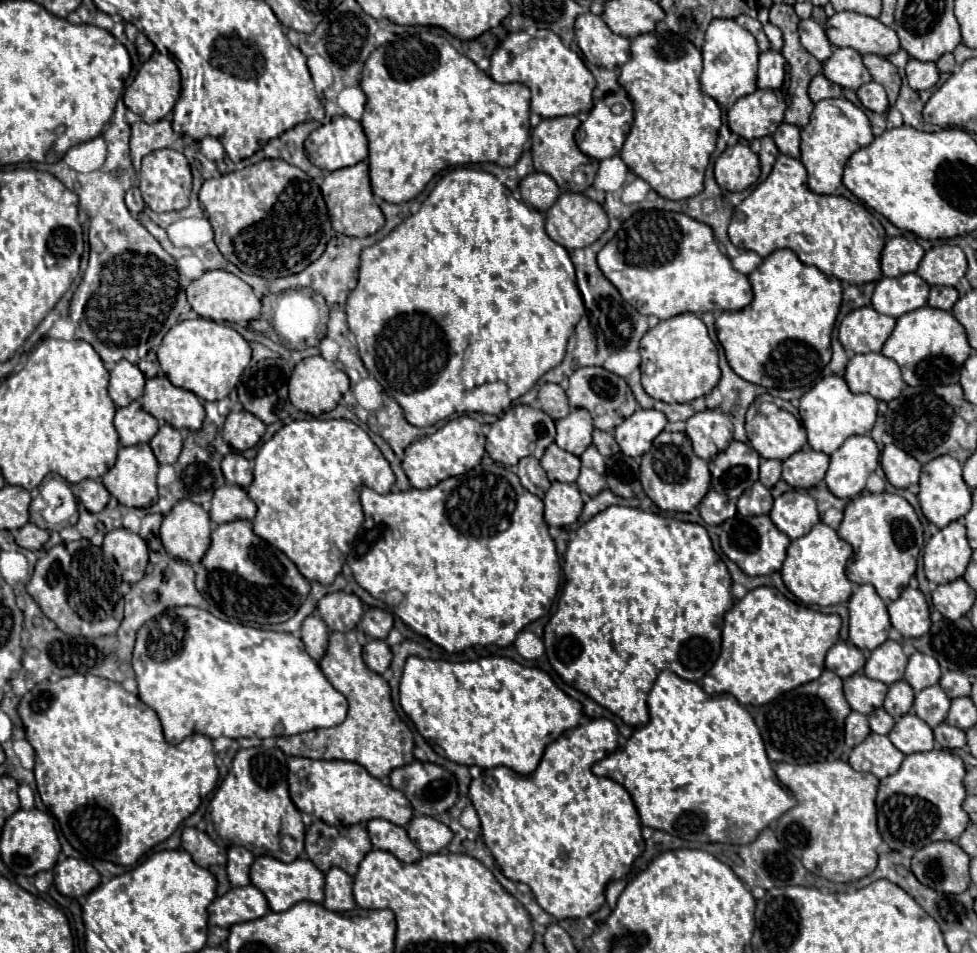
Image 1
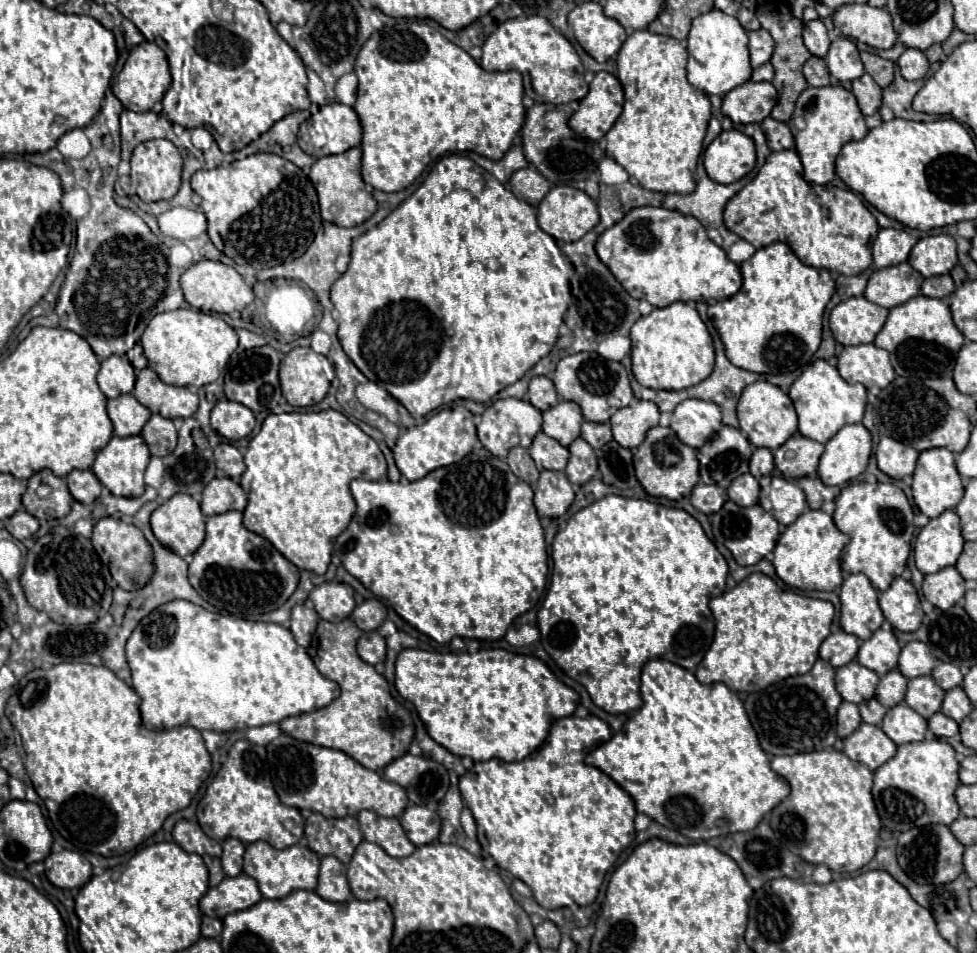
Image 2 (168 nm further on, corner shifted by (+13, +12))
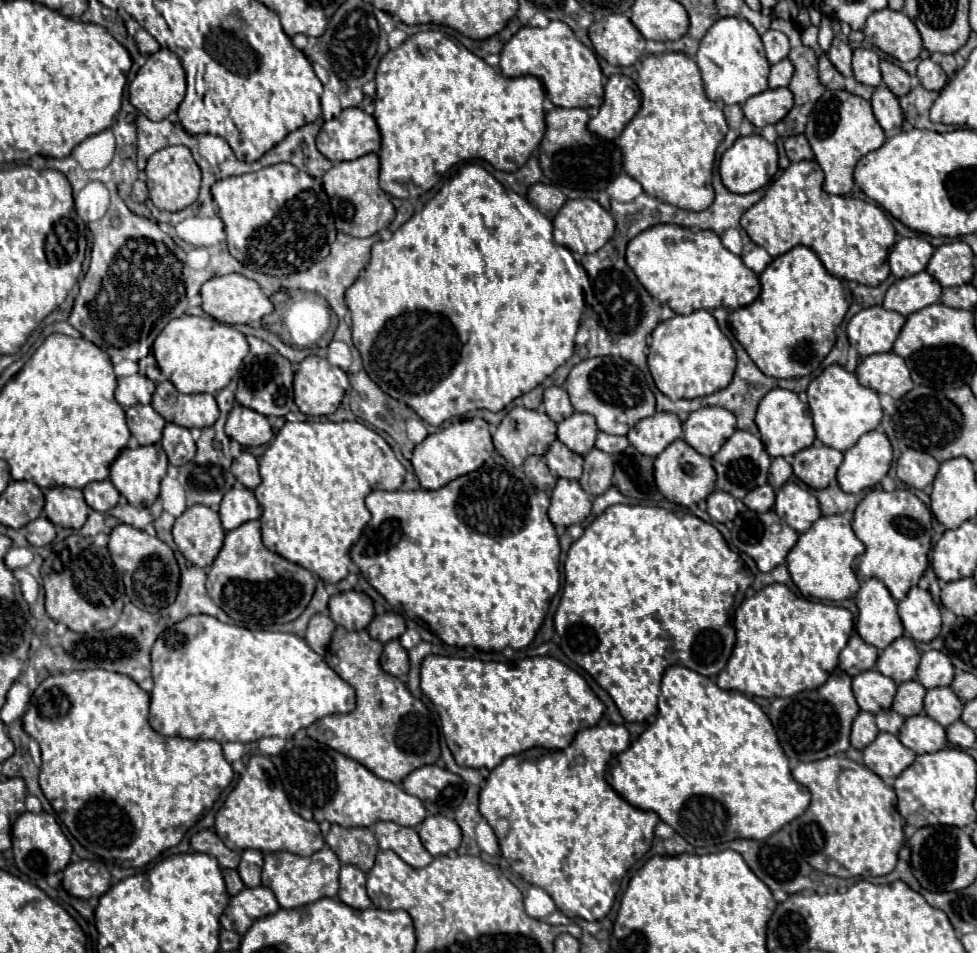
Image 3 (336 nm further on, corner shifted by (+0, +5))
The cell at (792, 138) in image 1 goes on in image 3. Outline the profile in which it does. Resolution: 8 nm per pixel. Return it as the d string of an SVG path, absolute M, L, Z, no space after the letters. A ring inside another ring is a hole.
M804 135L788 137L788 139L784 141L784 149L786 149L786 155L788 155L790 161L810 161L810 159L814 159L812 147L810 147L810 143L806 141Z

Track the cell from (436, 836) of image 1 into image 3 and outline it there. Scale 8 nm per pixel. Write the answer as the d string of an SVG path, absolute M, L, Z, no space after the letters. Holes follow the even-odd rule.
M428 815L422 821L418 833L422 837L422 845L434 857L446 855L448 851L458 849L462 841L462 831L458 823L444 815Z

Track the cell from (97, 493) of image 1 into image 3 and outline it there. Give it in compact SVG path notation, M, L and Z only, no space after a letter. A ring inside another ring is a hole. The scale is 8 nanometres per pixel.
M106 479L106 481L94 481L90 485L84 487L84 497L86 497L86 503L100 511L100 513L106 513L110 511L112 507L116 507L118 499L120 499L120 493L118 489Z

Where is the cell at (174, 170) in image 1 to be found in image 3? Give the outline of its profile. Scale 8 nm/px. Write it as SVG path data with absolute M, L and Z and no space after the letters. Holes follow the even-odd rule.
M174 145L156 151L146 165L148 175L148 189L150 189L150 201L164 211L180 211L190 207L198 199L200 191L200 167L192 159L192 153L184 145Z

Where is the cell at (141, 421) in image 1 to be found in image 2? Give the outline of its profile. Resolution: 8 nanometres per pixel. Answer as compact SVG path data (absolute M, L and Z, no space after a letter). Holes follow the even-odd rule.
M121 394L107 402L107 414L113 422L113 430L117 436L133 436L139 434L151 412L137 402L133 394Z

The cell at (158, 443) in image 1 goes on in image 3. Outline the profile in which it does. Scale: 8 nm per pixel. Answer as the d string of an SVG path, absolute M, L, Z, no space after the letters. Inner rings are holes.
M168 423L164 427L162 447L168 455L170 465L176 465L176 467L186 465L196 455L196 445L194 445L194 439L190 435L190 429L174 425L174 423Z

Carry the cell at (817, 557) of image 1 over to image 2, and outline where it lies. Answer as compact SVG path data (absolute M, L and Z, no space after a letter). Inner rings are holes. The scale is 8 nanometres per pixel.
M821 510L803 512L797 522L787 526L773 550L773 566L777 576L797 590L835 590L841 586L841 550L849 536L837 530L833 518Z

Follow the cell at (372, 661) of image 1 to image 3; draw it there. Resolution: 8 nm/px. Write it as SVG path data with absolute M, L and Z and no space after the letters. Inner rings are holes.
M394 639L394 641L388 641L384 645L384 653L380 657L380 665L386 673L394 675L394 677L402 677L402 675L408 675L408 669L410 669L410 659L408 659L408 651Z

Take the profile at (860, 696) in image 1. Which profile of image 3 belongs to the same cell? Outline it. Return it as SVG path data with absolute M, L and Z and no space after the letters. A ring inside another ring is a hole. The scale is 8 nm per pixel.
M876 669L856 675L852 681L852 689L860 709L874 715L884 709L890 709L892 699L896 695L896 683Z

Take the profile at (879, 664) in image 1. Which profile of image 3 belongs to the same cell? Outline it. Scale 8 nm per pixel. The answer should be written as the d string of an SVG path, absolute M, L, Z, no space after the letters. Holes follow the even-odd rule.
M900 637L880 653L876 669L882 675L894 679L896 685L900 685L916 677L918 663L920 663L920 651L916 649L914 641L908 637Z

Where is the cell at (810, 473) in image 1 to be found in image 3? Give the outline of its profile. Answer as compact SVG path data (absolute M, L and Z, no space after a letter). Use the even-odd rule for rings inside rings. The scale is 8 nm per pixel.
M818 441L796 453L792 459L794 475L811 489L828 487L836 479L840 463L842 463L842 453Z

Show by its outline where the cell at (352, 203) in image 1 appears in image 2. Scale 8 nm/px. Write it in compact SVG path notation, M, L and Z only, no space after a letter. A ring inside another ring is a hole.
M351 148L351 150L337 154L337 156L319 158L311 166L309 178L317 190L317 196L319 196L321 218L327 222L349 228L349 226L363 224L377 210L375 198L371 196L371 192L367 192L365 182L361 180L361 150L359 148Z

